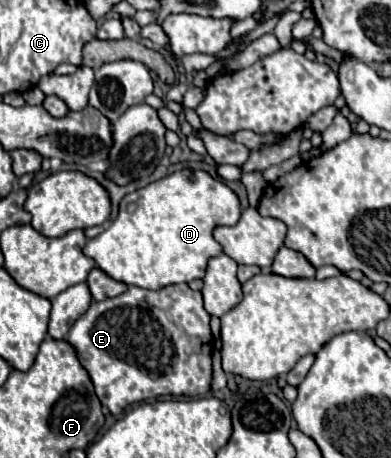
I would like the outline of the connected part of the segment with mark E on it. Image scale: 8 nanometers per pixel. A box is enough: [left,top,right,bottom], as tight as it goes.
[66,283,212,415]

